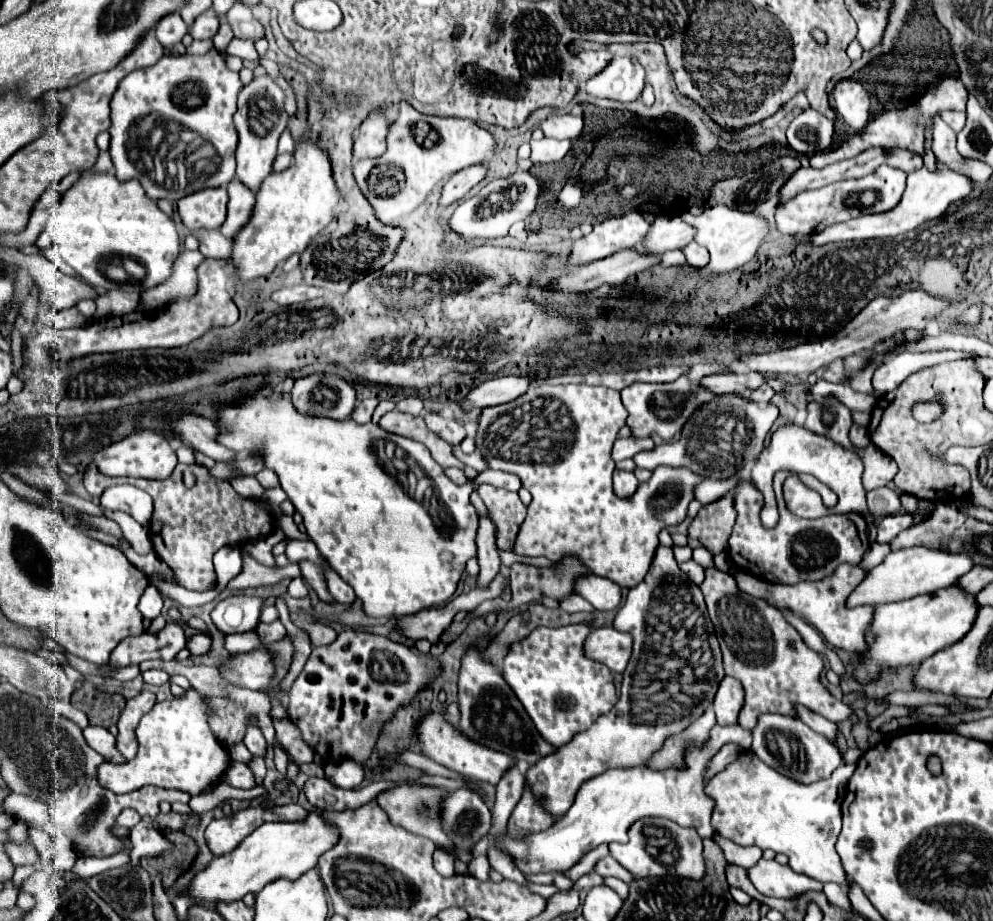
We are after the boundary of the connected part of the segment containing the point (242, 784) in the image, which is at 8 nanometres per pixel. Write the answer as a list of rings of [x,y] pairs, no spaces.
[[[231,762],[229,770],[223,774],[223,782],[231,784],[235,788],[253,788],[255,786],[253,772],[243,762]]]

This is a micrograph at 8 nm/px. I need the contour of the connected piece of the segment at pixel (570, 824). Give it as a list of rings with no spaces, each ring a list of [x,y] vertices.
[[[739,724],[737,726],[713,726],[709,740],[699,746],[693,748],[691,752],[685,754],[685,768],[665,768],[665,770],[653,770],[649,766],[635,766],[635,768],[617,768],[617,770],[607,770],[605,774],[599,774],[597,778],[587,780],[575,798],[575,804],[569,808],[569,812],[565,816],[559,818],[557,824],[553,824],[549,830],[545,832],[537,832],[527,836],[525,840],[511,840],[509,836],[503,838],[503,844],[497,844],[501,850],[507,850],[513,858],[515,864],[519,866],[521,872],[525,874],[539,874],[539,872],[563,872],[567,868],[571,868],[573,864],[577,864],[581,860],[581,856],[585,856],[587,852],[591,852],[593,848],[597,848],[599,844],[609,844],[609,842],[627,842],[627,830],[629,826],[633,826],[633,822],[641,820],[641,818],[669,818],[673,822],[677,822],[683,828],[693,828],[697,830],[697,834],[701,838],[713,838],[713,828],[711,828],[711,812],[713,812],[713,798],[709,798],[705,794],[705,780],[703,774],[707,770],[709,760],[721,750],[721,746],[729,744],[729,742],[737,742],[737,744],[745,750],[749,750],[752,743],[752,736],[749,730],[743,730]]]

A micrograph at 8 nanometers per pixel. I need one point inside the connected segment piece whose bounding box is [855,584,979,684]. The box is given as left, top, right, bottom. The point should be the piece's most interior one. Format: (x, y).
(908, 631)

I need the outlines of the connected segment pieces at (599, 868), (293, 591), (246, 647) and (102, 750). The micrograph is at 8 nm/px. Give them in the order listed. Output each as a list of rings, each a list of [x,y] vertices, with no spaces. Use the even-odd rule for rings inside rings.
[[[607,856],[607,858],[603,858],[603,860],[599,860],[597,864],[595,864],[595,868],[593,868],[593,872],[597,872],[599,876],[603,876],[603,878],[607,878],[607,876],[615,876],[615,878],[621,878],[623,882],[631,882],[633,880],[633,876],[613,858],[613,856]]]
[[[293,578],[291,584],[287,586],[287,592],[289,592],[291,596],[295,596],[295,598],[303,598],[303,596],[309,594],[309,588],[307,588],[307,584],[303,582],[303,578]]]
[[[255,631],[234,633],[226,636],[225,647],[230,653],[248,652],[260,645],[260,639]]]
[[[87,726],[83,730],[83,734],[85,734],[85,740],[89,742],[89,746],[93,750],[97,750],[103,758],[109,758],[109,762],[113,762],[113,764],[125,762],[125,758],[121,758],[115,748],[115,736],[111,736],[111,732],[107,728]]]

